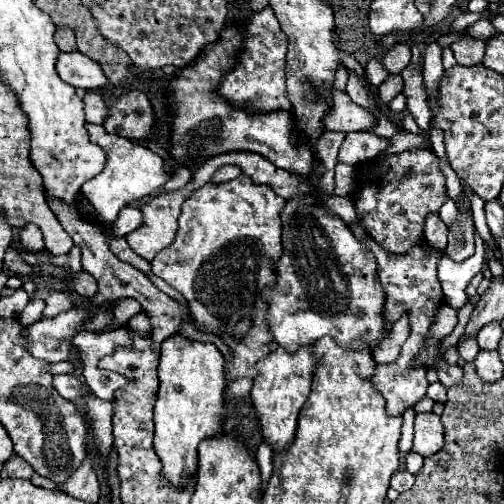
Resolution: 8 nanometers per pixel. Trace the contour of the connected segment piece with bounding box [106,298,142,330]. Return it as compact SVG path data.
M122 298L117 300L117 305L114 309L116 324L108 326L106 330L114 330L114 328L118 328L118 326L125 325L132 316L141 310L141 305L133 298Z

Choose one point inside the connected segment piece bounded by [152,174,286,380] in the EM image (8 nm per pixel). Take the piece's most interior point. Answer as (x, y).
(229, 238)

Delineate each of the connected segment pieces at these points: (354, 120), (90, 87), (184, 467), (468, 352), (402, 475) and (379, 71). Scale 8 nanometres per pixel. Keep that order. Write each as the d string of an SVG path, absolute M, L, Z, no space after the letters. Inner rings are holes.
M330 86L330 94L332 106L324 116L324 130L352 132L352 130L368 130L374 126L374 116L366 108L354 104L348 92Z
M62 52L56 62L56 72L64 82L72 84L74 88L84 88L88 92L100 90L108 84L102 66L82 52Z
M174 334L162 342L158 378L160 388L154 406L154 450L162 462L162 476L176 488L182 488L198 472L198 444L222 430L224 406L224 356L214 344L190 342Z
M472 336L472 338L466 338L466 340L458 342L458 352L466 362L472 362L476 358L476 354L480 352L480 350L476 350L476 338Z
M398 470L398 472L392 476L392 480L390 480L390 486L392 486L394 490L398 490L398 492L410 490L412 484L414 484L414 476L408 474L408 470Z
M370 60L370 62L366 64L366 78L368 78L368 82L370 82L374 88L378 88L378 86L388 78L388 72L384 70L384 66L382 66L380 60Z

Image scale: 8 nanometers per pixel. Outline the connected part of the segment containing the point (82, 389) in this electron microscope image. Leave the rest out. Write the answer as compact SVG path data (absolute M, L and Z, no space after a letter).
M62 374L62 376L54 376L54 388L58 390L58 394L62 394L62 398L66 400L80 400L86 396L86 386L80 378L70 376L70 374Z

